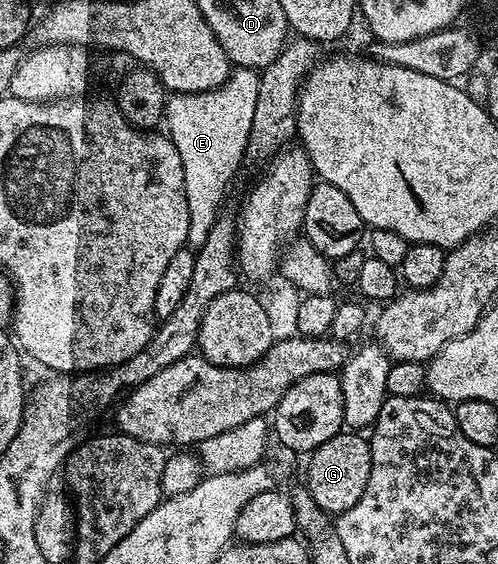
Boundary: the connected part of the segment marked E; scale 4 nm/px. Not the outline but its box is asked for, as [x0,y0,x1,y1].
[163,68,259,248]

